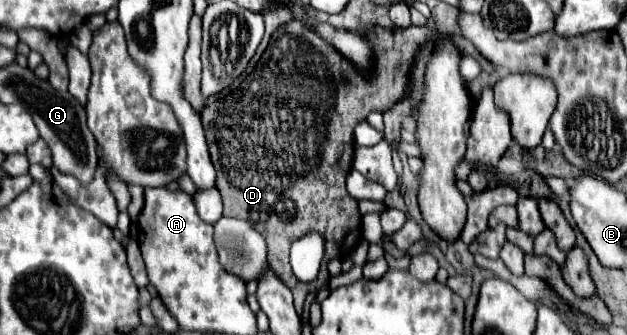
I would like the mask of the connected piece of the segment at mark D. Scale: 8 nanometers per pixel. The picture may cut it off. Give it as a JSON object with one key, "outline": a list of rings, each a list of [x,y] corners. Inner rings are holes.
{"outline":[[[290,22],[278,28],[270,44],[256,64],[256,68],[244,78],[240,86],[226,88],[224,92],[210,96],[206,108],[202,110],[202,124],[206,132],[206,144],[218,172],[218,192],[224,200],[224,216],[248,220],[254,230],[258,230],[268,244],[270,268],[272,272],[292,290],[296,312],[302,316],[304,298],[312,290],[320,290],[328,284],[326,264],[332,258],[346,258],[360,240],[360,214],[358,202],[346,190],[346,176],[352,170],[354,158],[354,126],[370,112],[386,112],[396,102],[402,102],[410,84],[410,72],[420,46],[430,38],[430,28],[410,26],[402,32],[398,30],[376,30],[368,40],[376,50],[376,68],[372,80],[366,82],[350,62],[342,60],[340,54],[314,32],[306,30],[300,22]],[[316,230],[324,236],[324,258],[320,274],[314,282],[298,282],[290,268],[290,244]]]}

